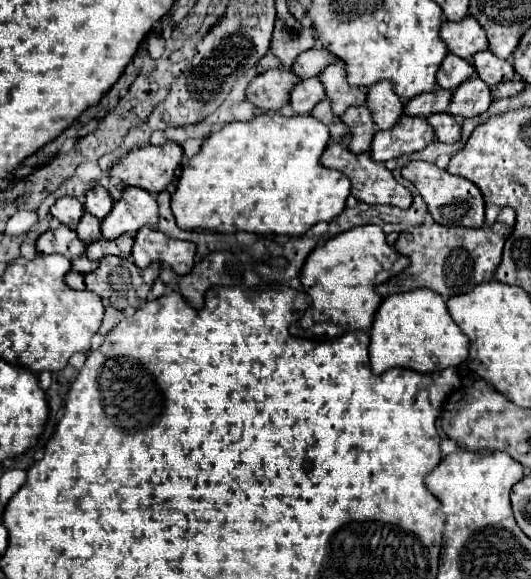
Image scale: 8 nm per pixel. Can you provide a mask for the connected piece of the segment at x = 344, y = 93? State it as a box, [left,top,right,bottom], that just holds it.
[319,61,367,115]

